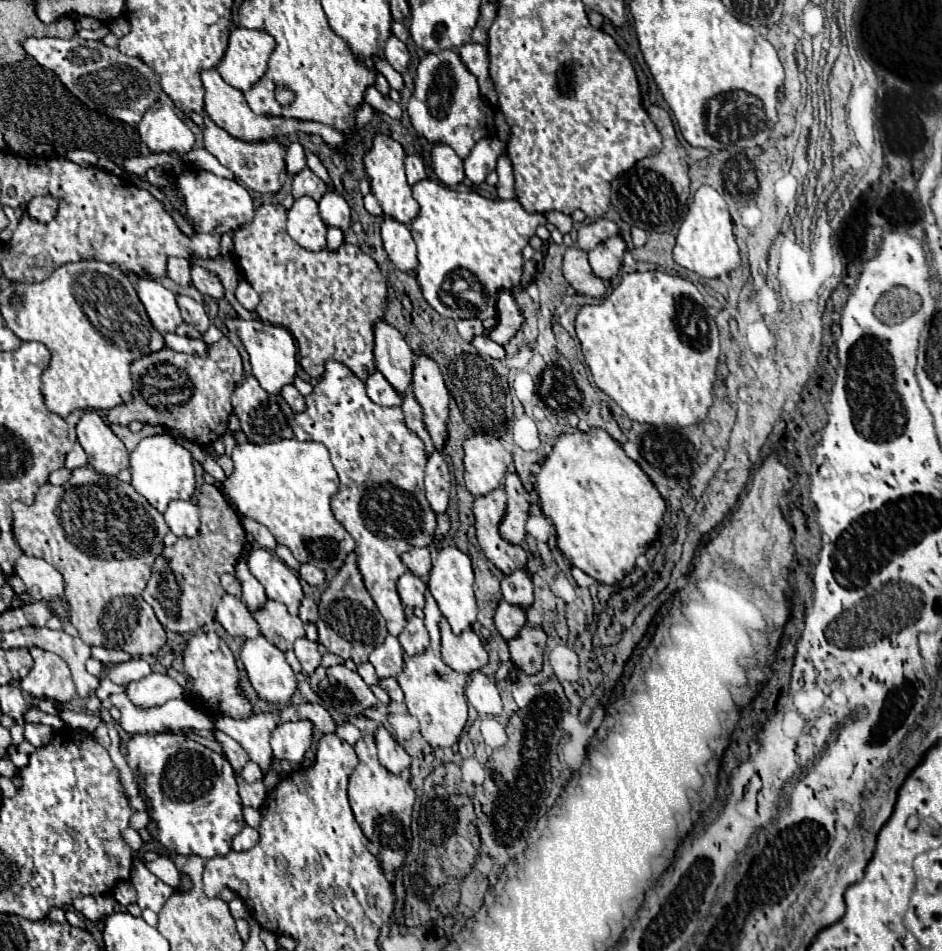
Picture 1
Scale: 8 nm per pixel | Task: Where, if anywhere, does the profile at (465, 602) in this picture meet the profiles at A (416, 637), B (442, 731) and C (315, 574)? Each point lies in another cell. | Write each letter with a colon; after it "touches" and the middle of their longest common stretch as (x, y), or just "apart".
A: apart
B: touches (434, 600)
C: apart

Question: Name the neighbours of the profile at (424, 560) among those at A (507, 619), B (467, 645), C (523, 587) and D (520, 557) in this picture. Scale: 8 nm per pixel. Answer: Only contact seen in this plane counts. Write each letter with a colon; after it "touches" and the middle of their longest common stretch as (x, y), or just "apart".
A: apart
B: apart
C: apart
D: apart

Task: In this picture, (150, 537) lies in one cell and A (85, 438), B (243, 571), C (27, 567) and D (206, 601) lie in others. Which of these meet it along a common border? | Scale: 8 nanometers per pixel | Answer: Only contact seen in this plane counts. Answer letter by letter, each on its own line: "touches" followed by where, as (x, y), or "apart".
A: touches (100, 472)
B: apart
C: touches (60, 574)
D: touches (148, 602)

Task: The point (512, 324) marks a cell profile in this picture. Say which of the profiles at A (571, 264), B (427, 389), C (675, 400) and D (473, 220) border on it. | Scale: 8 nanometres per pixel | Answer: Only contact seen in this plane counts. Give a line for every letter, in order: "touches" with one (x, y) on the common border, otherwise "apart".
A: apart
B: apart
C: apart
D: touches (497, 297)

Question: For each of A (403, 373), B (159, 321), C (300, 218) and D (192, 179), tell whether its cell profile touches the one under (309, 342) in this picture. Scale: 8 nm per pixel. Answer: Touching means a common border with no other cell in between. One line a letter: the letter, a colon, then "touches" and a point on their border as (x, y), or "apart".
A: touches (373, 342)
B: apart
C: touches (296, 241)
D: touches (248, 222)

